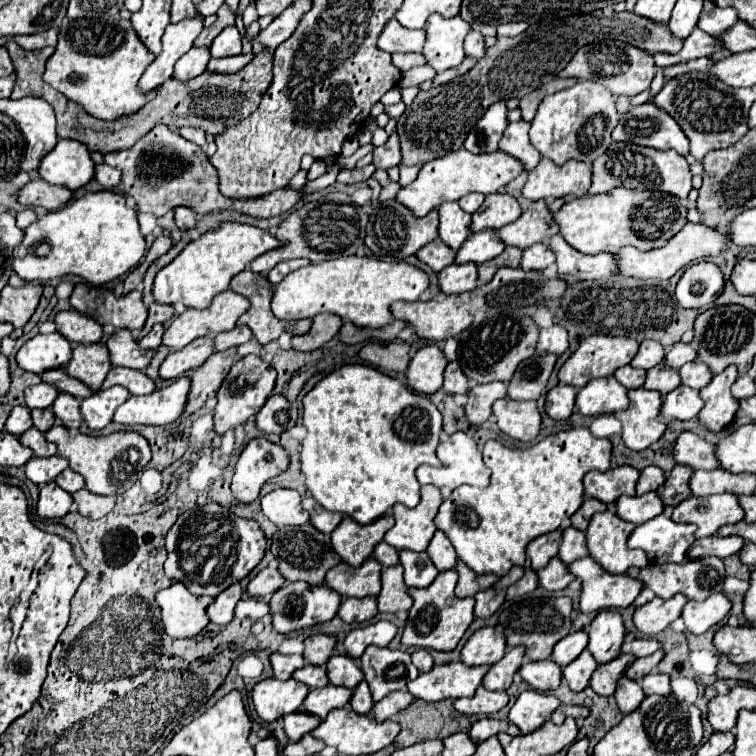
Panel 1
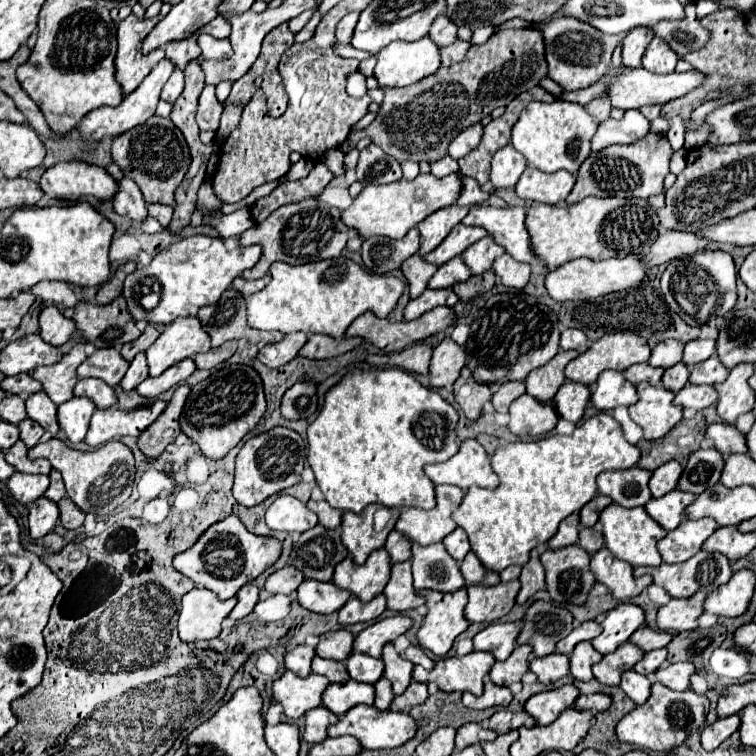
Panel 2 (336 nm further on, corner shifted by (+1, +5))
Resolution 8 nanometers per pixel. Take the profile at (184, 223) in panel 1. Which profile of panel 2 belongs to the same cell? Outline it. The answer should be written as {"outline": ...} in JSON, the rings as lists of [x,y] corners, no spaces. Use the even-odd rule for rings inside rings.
{"outline":[[[153,204],[153,206],[149,206],[149,214],[153,218],[157,218],[161,222],[161,226],[169,226],[171,218],[173,218],[173,208],[171,206],[161,206],[161,204]]]}

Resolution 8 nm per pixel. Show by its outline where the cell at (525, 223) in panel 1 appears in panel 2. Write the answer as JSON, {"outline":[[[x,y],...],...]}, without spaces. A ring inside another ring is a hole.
{"outline":[[[485,236],[463,252],[463,260],[471,268],[471,274],[483,274],[485,270],[491,268],[495,258],[499,258],[503,254],[505,254],[503,248],[499,248],[499,244],[495,244],[495,240],[491,240],[491,236]]]}

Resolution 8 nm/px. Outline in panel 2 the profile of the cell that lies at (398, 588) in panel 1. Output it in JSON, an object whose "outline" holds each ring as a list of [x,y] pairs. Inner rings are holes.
{"outline":[[[399,562],[391,568],[391,580],[383,590],[387,598],[387,608],[393,612],[403,612],[425,604],[425,598],[419,596],[413,588],[411,562]]]}

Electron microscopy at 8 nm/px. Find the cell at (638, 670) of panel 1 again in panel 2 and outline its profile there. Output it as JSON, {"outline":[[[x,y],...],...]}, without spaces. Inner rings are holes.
{"outline":[[[659,648],[659,650],[651,650],[651,652],[647,652],[637,664],[635,664],[635,672],[639,672],[639,674],[645,674],[645,676],[649,676],[649,674],[653,674],[663,662],[665,662],[665,658],[667,658],[667,650],[665,648]]]}

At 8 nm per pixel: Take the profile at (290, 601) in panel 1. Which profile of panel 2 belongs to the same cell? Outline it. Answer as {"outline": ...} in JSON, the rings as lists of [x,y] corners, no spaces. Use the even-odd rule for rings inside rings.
{"outline":[[[303,580],[297,588],[297,600],[303,608],[319,614],[337,612],[347,600],[351,592],[337,588],[333,582],[317,582],[317,580]]]}

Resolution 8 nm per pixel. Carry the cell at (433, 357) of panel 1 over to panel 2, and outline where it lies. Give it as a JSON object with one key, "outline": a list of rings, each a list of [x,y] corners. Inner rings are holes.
{"outline":[[[445,338],[433,350],[431,356],[431,366],[429,366],[431,388],[453,384],[459,378],[463,366],[465,366],[465,350],[459,344],[455,344],[451,338]]]}

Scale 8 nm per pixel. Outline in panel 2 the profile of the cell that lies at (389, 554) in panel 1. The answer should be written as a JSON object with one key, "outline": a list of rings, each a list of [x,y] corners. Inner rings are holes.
{"outline":[[[393,530],[389,536],[387,536],[387,542],[385,542],[385,550],[389,552],[391,556],[391,562],[405,562],[411,558],[411,542],[397,530]]]}

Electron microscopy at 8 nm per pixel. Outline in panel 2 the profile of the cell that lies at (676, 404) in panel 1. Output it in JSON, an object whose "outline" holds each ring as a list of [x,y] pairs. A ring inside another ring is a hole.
{"outline":[[[687,384],[675,394],[675,404],[683,408],[693,408],[693,410],[703,410],[711,406],[717,400],[717,392],[713,386],[693,386]]]}

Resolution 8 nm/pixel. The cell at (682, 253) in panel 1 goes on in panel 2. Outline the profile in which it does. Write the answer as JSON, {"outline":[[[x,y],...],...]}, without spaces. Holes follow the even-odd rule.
{"outline":[[[625,256],[625,258],[607,258],[607,260],[587,260],[587,258],[579,258],[579,260],[571,260],[555,270],[551,270],[547,274],[545,286],[549,290],[549,296],[557,302],[565,302],[565,300],[591,300],[597,296],[605,296],[609,292],[619,292],[619,290],[627,290],[631,286],[637,286],[649,268],[643,268],[643,258],[641,256]]]}

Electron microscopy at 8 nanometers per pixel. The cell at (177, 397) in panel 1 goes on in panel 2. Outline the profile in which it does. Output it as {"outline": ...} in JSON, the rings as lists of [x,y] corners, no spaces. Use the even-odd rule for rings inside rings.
{"outline":[[[155,400],[153,404],[135,410],[119,410],[115,406],[97,410],[91,418],[91,428],[85,442],[91,448],[97,448],[109,440],[117,440],[119,436],[139,436],[147,426],[157,420],[165,406],[165,400]]]}

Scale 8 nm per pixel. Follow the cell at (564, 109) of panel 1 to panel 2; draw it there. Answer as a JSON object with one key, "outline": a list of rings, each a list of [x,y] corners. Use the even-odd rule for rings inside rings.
{"outline":[[[567,100],[547,102],[531,102],[521,112],[513,132],[511,144],[519,150],[527,162],[543,172],[577,172],[583,160],[591,154],[591,138],[597,132],[599,122],[587,112],[585,106]]]}

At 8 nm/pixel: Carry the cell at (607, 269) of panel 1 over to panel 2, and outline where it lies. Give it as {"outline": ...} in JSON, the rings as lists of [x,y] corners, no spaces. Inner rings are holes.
{"outline":[[[473,206],[469,214],[463,218],[463,224],[469,226],[483,226],[497,244],[505,246],[507,254],[515,256],[519,262],[537,264],[543,262],[539,256],[535,256],[529,234],[525,226],[525,208],[493,208],[493,206]]]}

